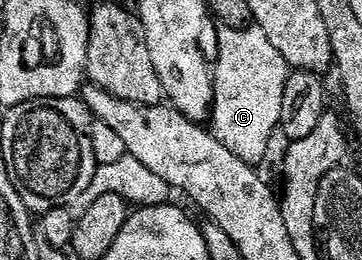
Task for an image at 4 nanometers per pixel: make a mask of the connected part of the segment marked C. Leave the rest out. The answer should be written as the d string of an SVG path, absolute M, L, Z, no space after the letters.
M256 24L241 30L222 25L219 30L211 131L236 157L259 166L269 152L272 135L280 127L286 79L291 69L267 34Z

